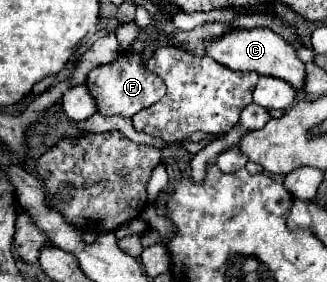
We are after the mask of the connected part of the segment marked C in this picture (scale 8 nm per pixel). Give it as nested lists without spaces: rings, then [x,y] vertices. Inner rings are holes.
[[[268,28],[232,30],[232,32],[224,34],[222,38],[216,38],[208,46],[206,54],[236,72],[256,72],[260,76],[280,78],[280,80],[288,82],[294,90],[302,90],[304,82],[306,82],[306,68],[304,68],[304,62],[298,58],[296,50],[284,38],[280,38],[276,32],[272,32]]]

